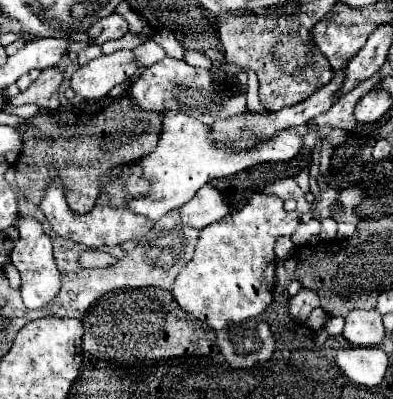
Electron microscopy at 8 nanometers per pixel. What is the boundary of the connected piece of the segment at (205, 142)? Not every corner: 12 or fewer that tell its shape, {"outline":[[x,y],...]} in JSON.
{"outline":[[163,111],[157,147],[137,165],[149,195],[129,211],[157,221],[211,179],[303,147],[283,131],[249,151],[217,147],[209,127]]}

